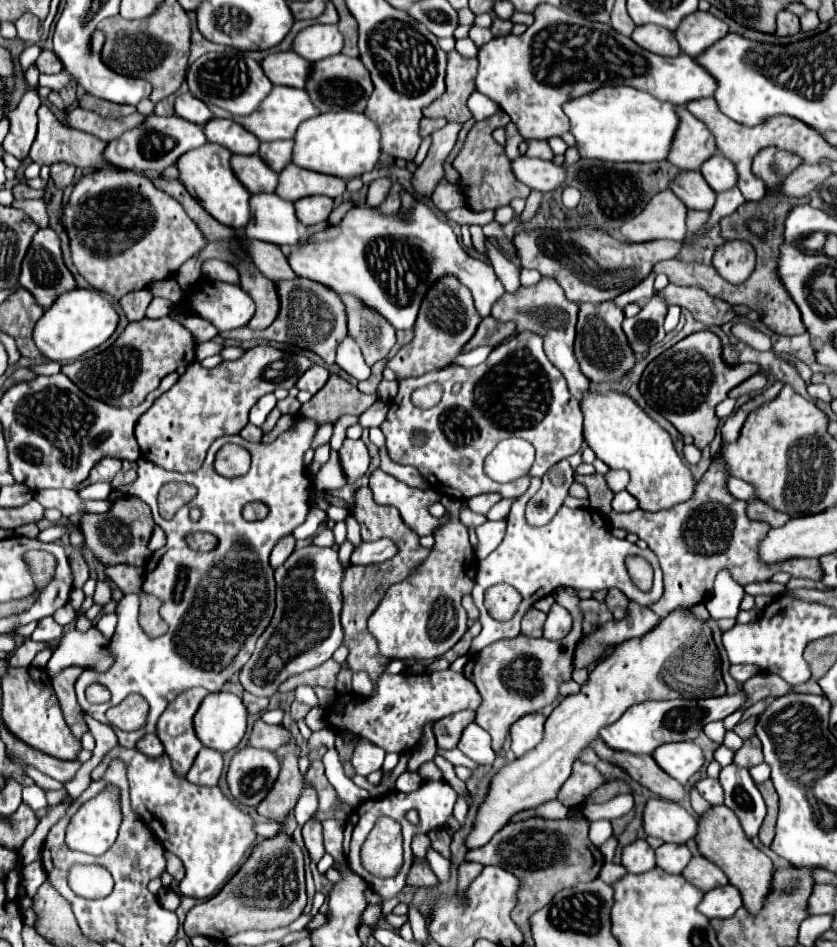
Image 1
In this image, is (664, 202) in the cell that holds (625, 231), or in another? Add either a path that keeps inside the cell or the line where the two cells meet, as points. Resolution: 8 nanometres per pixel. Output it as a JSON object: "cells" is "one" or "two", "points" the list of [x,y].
{"cells":"one","points":[[651,227]]}

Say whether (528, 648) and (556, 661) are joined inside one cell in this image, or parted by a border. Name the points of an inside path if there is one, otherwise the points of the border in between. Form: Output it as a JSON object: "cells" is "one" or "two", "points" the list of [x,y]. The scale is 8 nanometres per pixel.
{"cells":"one","points":[[542,651]]}

